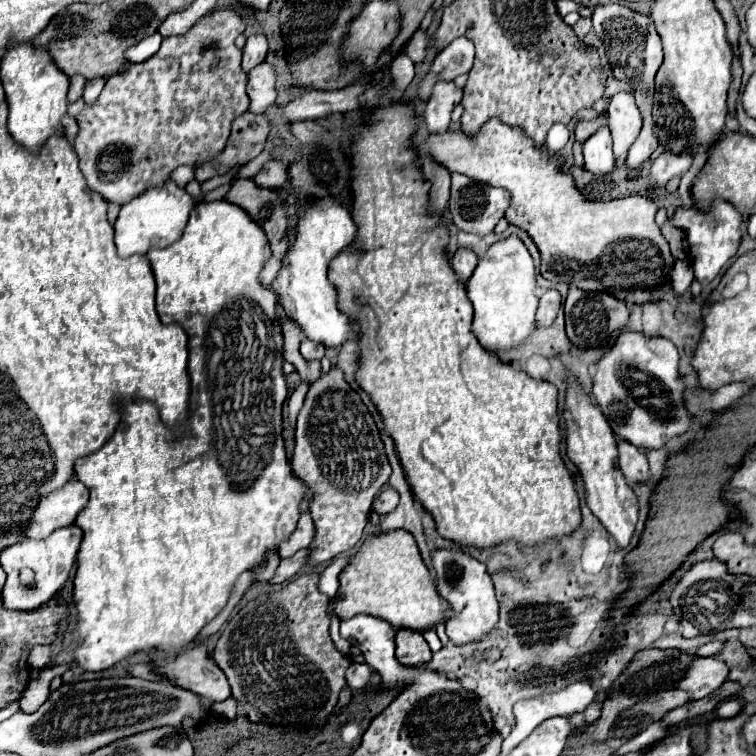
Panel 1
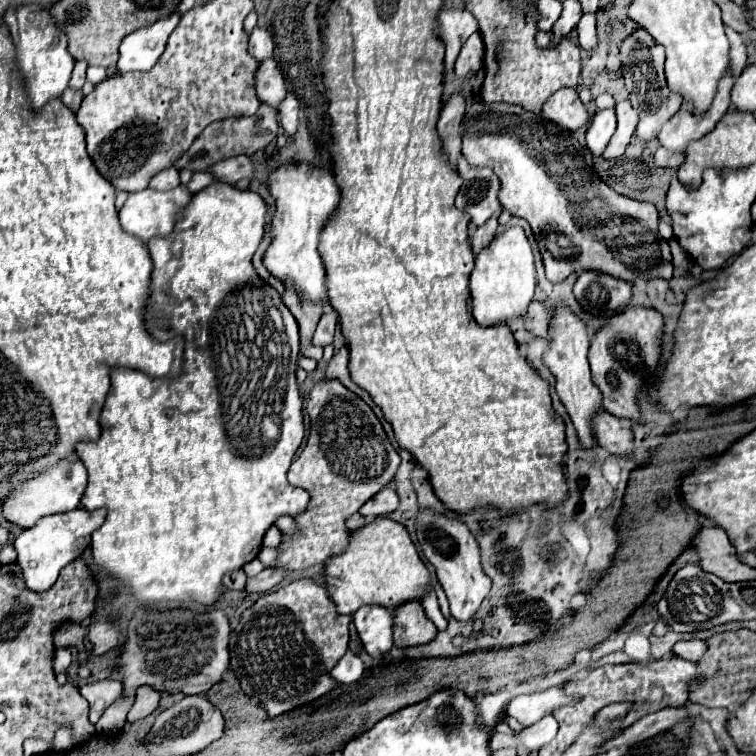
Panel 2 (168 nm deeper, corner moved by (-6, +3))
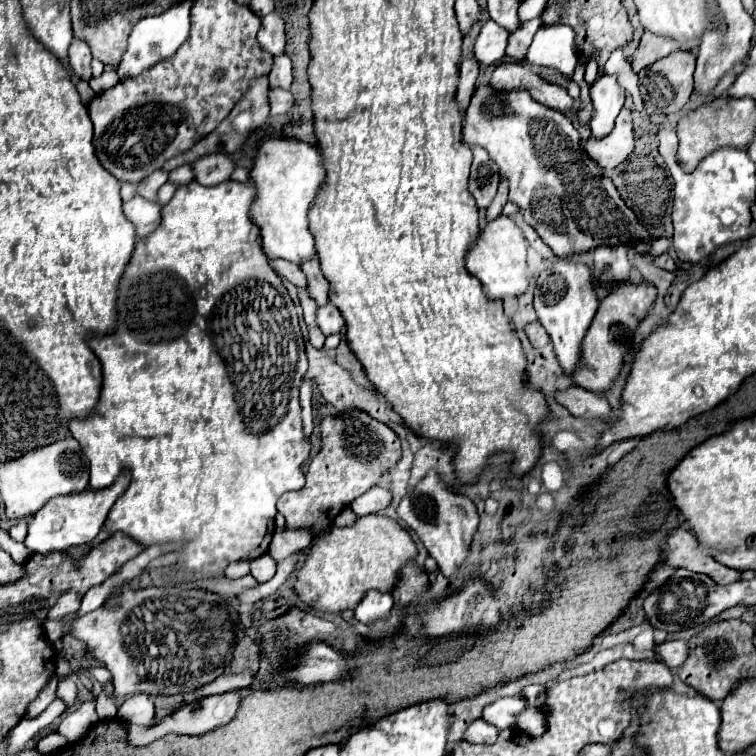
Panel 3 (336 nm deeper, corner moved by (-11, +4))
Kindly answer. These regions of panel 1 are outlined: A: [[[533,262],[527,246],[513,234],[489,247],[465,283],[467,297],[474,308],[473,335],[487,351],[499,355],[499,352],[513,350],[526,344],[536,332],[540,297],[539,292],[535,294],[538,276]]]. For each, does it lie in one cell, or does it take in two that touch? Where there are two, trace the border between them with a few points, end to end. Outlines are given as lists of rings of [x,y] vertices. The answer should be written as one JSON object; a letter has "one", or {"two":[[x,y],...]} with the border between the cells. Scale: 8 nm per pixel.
{"A":"one"}

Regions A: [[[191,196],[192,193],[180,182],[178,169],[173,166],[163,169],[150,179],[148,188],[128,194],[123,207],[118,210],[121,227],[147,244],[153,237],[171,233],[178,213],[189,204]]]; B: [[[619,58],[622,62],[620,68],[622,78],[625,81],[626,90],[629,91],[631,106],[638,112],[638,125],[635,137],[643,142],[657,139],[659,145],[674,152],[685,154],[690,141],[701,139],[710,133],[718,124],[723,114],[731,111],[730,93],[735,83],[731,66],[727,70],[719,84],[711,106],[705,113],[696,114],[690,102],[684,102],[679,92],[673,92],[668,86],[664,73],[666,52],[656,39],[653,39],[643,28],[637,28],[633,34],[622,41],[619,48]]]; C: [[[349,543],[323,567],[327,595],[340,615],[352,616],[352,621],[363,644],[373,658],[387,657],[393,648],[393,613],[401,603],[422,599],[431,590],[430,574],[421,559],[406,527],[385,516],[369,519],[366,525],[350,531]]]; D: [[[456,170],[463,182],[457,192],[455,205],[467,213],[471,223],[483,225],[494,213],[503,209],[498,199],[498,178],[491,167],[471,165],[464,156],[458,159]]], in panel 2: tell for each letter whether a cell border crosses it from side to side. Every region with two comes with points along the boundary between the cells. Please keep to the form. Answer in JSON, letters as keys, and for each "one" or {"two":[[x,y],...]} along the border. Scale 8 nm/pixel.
{"A":{"two":[[181,184],[167,190],[148,188]]},"B":{"two":[[683,101],[662,125],[656,136],[657,138]]},"C":{"two":[[392,609],[382,604],[364,604],[351,615]]},"D":"one"}

